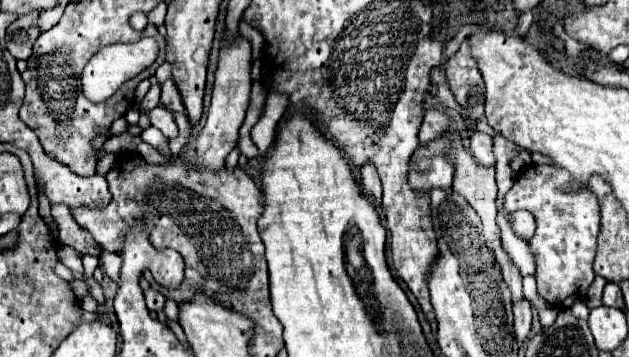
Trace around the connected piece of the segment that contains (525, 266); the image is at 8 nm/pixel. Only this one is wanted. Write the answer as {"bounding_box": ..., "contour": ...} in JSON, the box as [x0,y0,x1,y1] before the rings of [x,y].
{"bounding_box":[498,206,536,276],"contour":[[[500,206],[498,210],[498,226],[502,228],[502,244],[504,250],[512,256],[514,264],[520,268],[520,272],[524,276],[534,276],[536,274],[536,258],[530,250],[530,244],[526,238],[518,236],[512,230],[512,212],[508,212],[504,206]]]}

